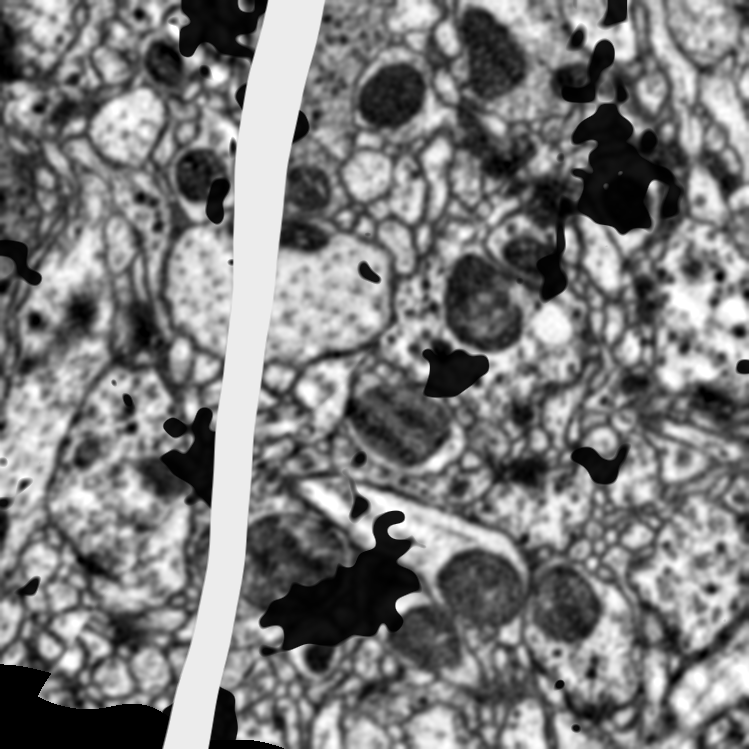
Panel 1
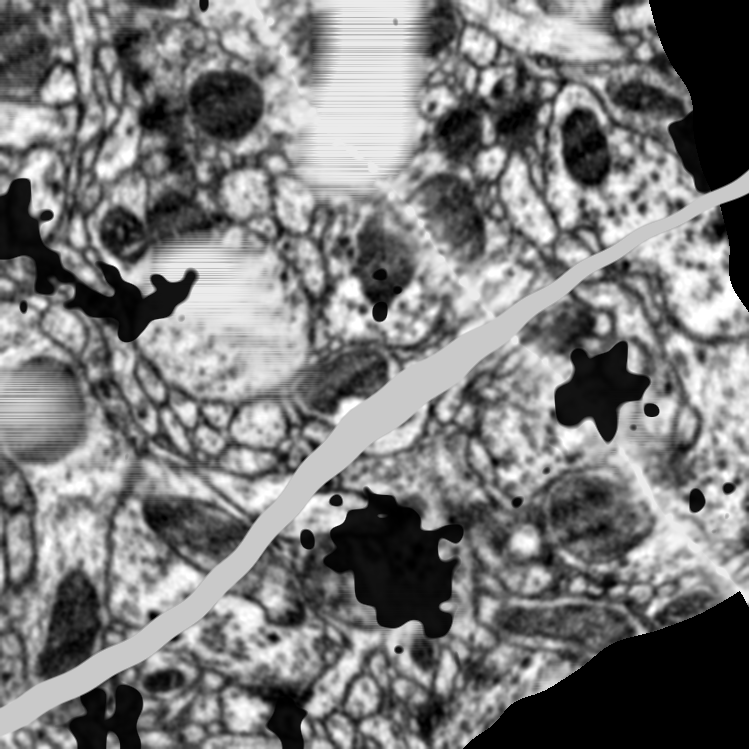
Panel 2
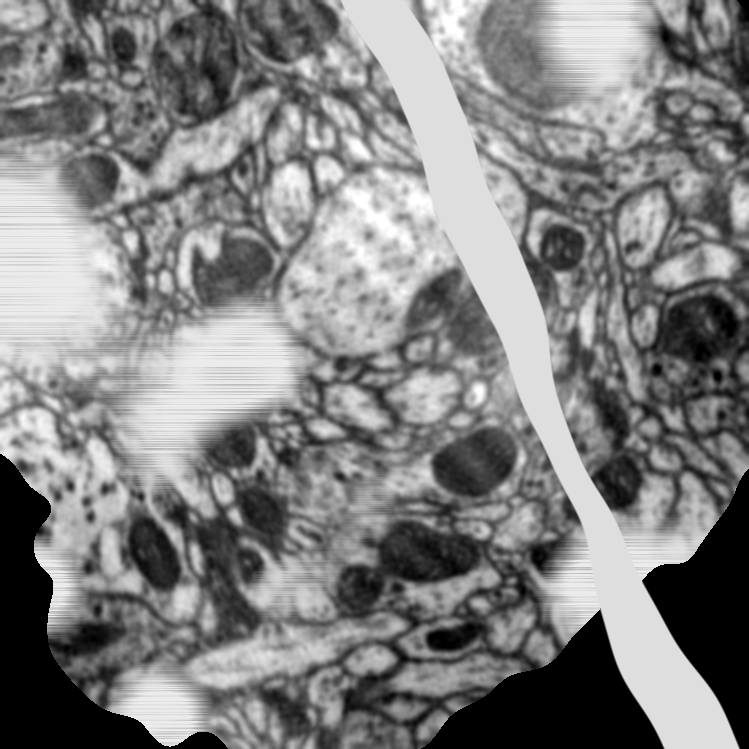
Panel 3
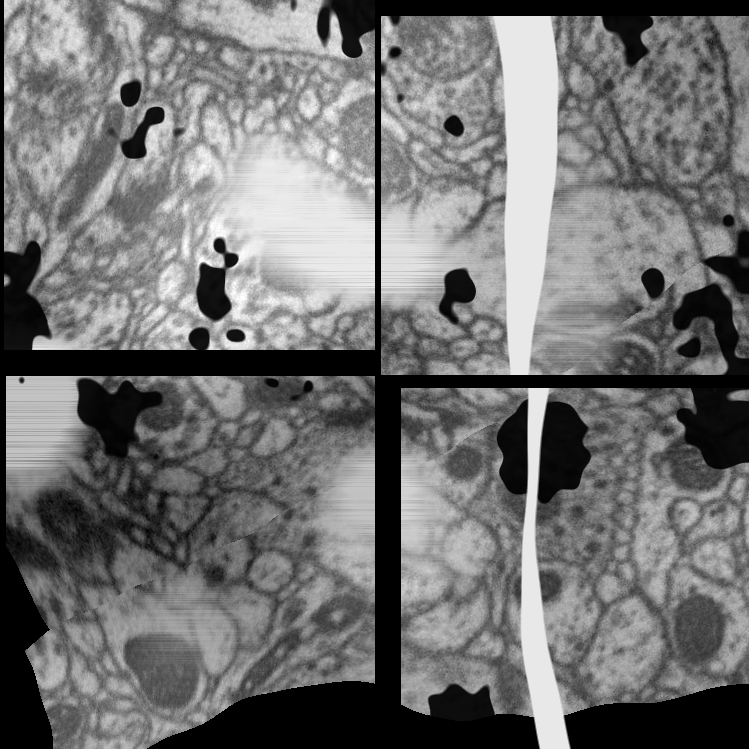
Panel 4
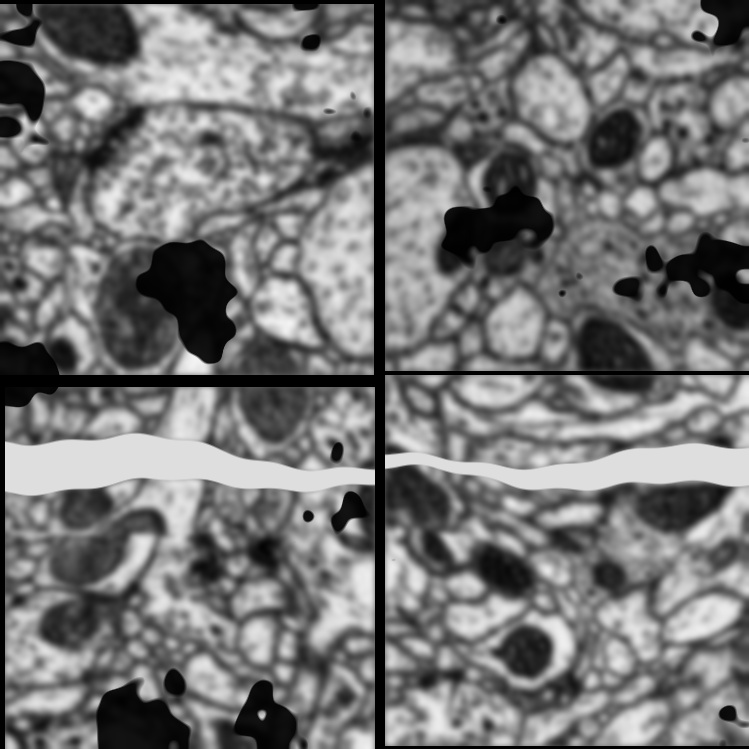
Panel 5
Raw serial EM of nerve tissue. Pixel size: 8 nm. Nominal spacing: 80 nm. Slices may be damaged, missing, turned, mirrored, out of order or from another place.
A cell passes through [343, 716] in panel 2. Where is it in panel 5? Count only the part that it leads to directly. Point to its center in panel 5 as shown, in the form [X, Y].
[25, 218]

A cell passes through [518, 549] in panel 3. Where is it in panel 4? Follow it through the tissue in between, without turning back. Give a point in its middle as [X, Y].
[470, 547]

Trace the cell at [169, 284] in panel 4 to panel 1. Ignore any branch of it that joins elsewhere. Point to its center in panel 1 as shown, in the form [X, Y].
[627, 352]

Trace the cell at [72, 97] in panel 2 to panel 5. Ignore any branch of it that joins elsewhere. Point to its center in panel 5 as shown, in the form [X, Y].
[656, 157]

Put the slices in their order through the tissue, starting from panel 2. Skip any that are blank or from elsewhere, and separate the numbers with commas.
2, 3, 1, 5, 4

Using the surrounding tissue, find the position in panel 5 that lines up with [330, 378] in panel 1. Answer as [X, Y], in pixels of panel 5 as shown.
[284, 306]

